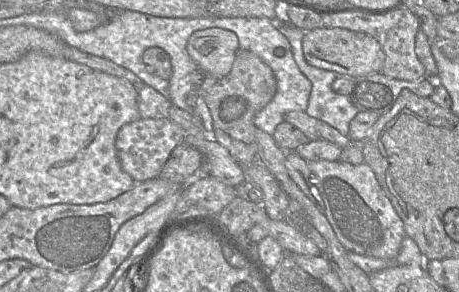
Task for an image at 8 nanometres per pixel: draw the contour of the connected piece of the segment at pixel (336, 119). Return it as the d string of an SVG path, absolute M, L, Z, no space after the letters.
M279 16L275 21L278 29L286 36L292 47L294 59L301 70L301 72L312 82L312 90L309 97L308 107L306 113L318 120L322 120L335 129L342 135L348 136L351 120L359 112L354 106L349 96L336 93L332 89L333 81L337 78L338 74L335 71L325 70L310 65L304 57L302 40L305 31L291 24L283 16Z

